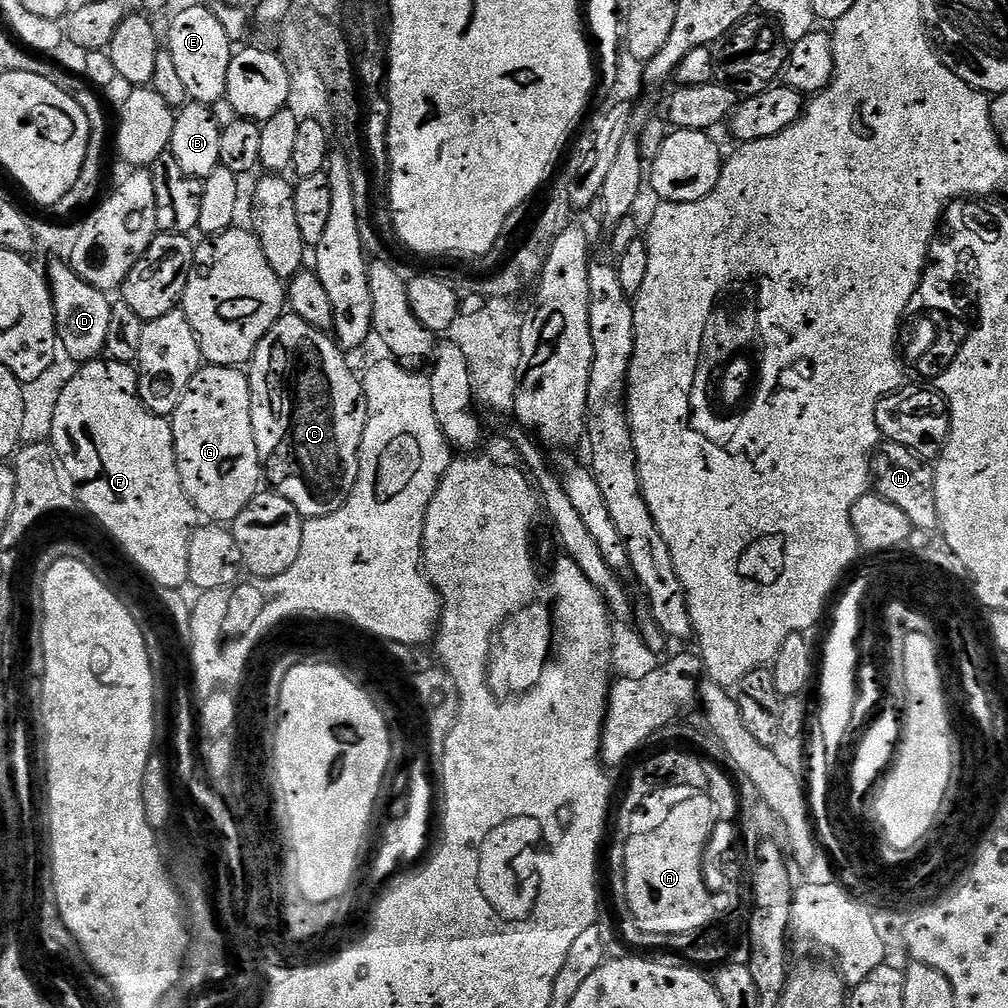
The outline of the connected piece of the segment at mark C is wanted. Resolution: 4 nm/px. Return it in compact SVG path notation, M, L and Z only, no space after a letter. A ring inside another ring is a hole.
M285 314L270 326L262 342L258 342L246 372L252 395L250 418L263 475L267 483L269 480L272 483L269 485L305 518L334 514L334 510L350 498L358 478L358 458L368 407L361 377L352 373L343 355L340 345L327 331L310 326L310 322L302 322L302 318Z

